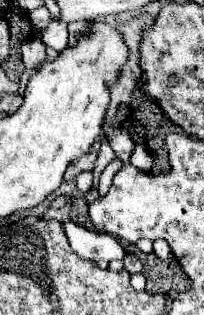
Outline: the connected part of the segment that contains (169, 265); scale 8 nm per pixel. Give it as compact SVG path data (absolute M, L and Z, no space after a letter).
M156 254L142 256L146 276L146 292L162 292L162 294L180 294L188 290L188 276L182 268L174 266L174 262L160 260Z

